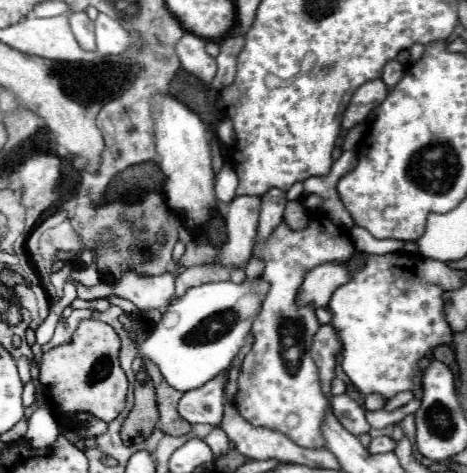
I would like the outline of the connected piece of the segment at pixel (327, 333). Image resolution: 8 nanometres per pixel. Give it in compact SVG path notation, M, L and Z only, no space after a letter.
M322 325L318 329L318 333L314 335L310 353L312 353L318 373L320 373L322 393L326 395L328 401L332 401L330 387L332 387L332 379L334 379L334 369L336 369L336 355L340 353L340 349L342 349L342 343L340 343L334 327Z

